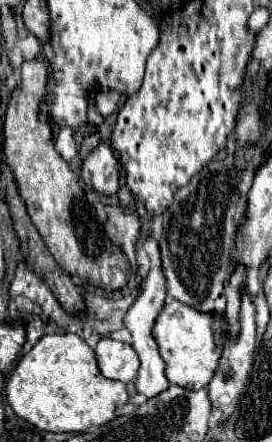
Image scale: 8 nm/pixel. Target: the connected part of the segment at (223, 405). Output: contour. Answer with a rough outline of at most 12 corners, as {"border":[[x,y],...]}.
{"border":[[241,288],[239,332],[223,332],[223,354],[207,386],[223,420],[253,368],[255,306]]}

